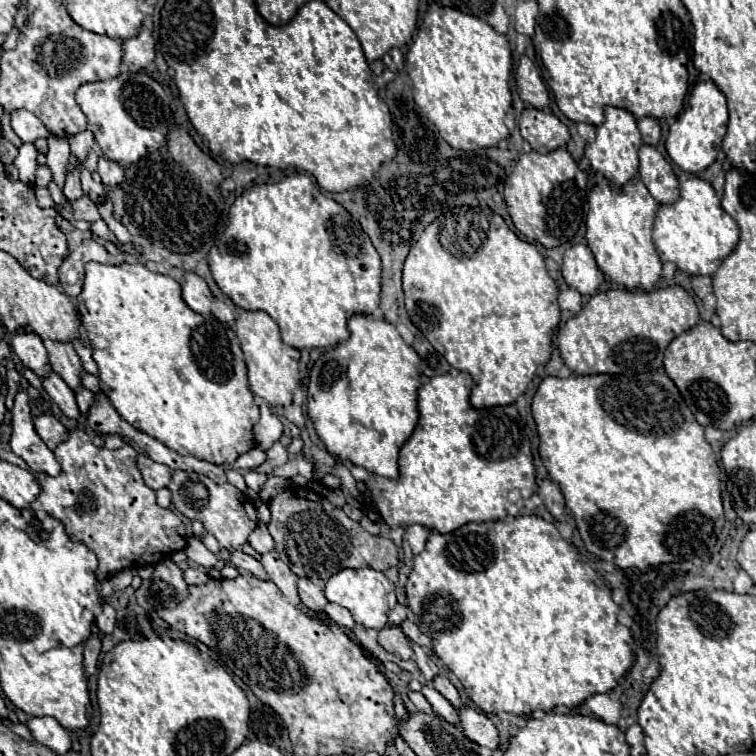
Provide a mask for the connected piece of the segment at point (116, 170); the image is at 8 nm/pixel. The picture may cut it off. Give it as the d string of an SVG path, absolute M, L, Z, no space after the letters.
M99 158L99 176L105 186L119 186L123 182L123 168L119 168L117 162L111 162L107 158Z

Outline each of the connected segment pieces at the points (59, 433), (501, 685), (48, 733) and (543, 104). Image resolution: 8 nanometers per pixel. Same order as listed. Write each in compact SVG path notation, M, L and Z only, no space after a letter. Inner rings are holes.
M39 414L33 424L35 432L41 436L41 440L47 444L49 450L55 450L69 436L69 430L51 414Z
M525 514L525 516L517 516L513 520L465 524L449 534L431 532L425 550L413 558L413 570L409 574L405 590L407 590L409 608L415 614L413 622L417 624L417 628L423 634L427 634L433 640L435 654L463 682L467 696L487 714L513 712L517 716L523 716L523 714L529 716L535 710L549 712L555 706L575 708L597 692L613 690L617 686L617 680L633 664L633 650L628 642L630 641L630 631L625 626L619 626L619 622L617 622L617 614L621 608L613 602L611 590L603 584L601 576L579 558L575 548L561 538L555 522L547 522L539 516Z
M41 716L41 718L29 718L27 728L31 730L33 738L53 750L55 754L65 754L71 750L71 738L69 730L65 730L55 718Z
M521 56L521 62L515 72L515 82L517 82L519 96L525 104L539 108L539 110L547 108L549 92L541 80L539 68L535 66L535 62L529 56Z

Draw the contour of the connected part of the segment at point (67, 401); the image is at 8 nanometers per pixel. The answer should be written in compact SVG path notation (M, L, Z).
M51 372L49 378L43 378L43 386L45 386L45 392L51 396L51 400L61 408L61 412L71 418L71 420L79 420L83 414L79 412L77 408L77 402L75 402L75 394L71 392L71 388L61 380L59 374Z

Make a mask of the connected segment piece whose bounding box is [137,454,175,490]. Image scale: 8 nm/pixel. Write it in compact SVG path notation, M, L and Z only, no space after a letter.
M145 454L139 456L137 464L139 464L139 470L141 470L141 474L143 474L145 484L147 484L149 488L153 488L153 490L165 488L165 486L169 484L169 480L171 480L173 472L175 472L175 470L171 470L171 468L165 466L165 464L157 464L157 462L153 462L153 460L147 458Z

